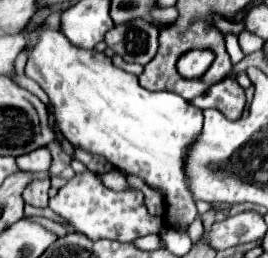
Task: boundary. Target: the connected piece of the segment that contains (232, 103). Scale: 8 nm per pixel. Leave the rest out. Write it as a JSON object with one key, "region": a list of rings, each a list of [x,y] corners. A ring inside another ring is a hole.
{"region":[[[224,78],[218,84],[210,86],[202,96],[192,100],[200,110],[216,108],[220,110],[228,120],[238,120],[246,106],[244,88],[234,78]]]}

